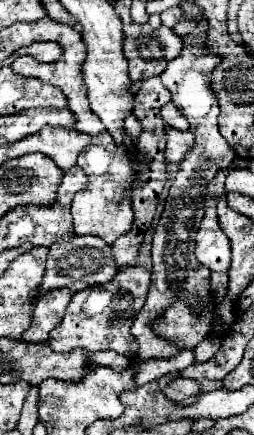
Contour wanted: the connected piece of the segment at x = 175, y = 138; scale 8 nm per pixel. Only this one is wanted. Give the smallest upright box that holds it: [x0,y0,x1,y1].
[164,126,194,166]

